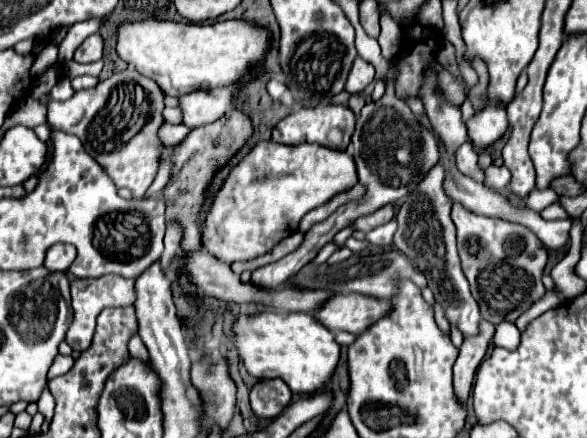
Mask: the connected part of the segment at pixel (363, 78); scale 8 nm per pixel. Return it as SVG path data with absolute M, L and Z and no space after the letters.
M356 57L354 65L352 65L352 71L348 75L348 81L346 81L346 91L348 93L360 93L374 81L374 77L376 77L374 65Z

